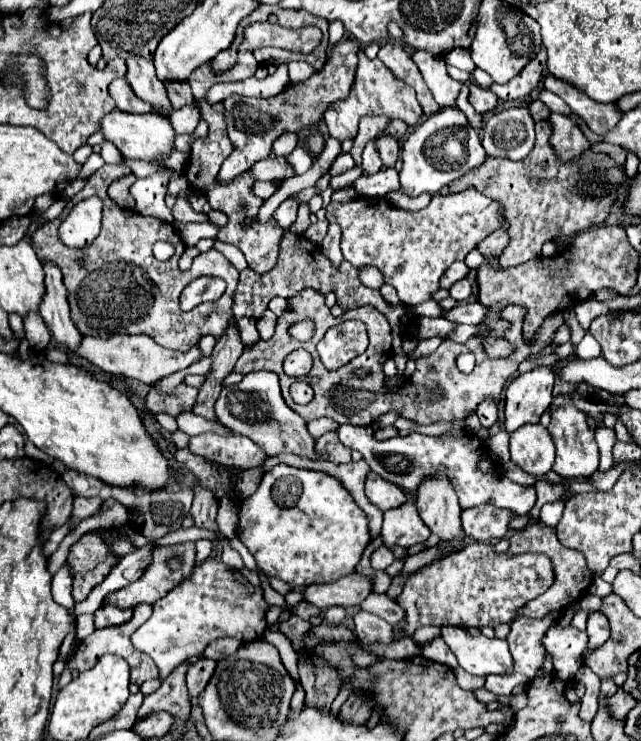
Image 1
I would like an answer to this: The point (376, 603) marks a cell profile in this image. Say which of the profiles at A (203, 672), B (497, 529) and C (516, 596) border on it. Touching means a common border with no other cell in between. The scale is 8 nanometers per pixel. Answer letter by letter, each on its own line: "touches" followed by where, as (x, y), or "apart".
A: apart
B: apart
C: touches (404, 612)

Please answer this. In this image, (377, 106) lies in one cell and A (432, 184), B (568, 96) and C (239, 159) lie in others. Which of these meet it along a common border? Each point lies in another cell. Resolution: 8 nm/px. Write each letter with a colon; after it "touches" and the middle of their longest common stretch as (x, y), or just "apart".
A: touches (418, 125)
B: apart
C: touches (350, 87)

